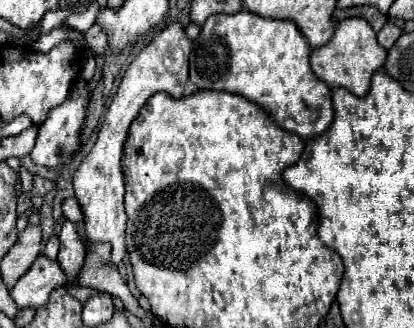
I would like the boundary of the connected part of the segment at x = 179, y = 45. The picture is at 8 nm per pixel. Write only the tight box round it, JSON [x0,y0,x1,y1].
[74,23,192,263]

